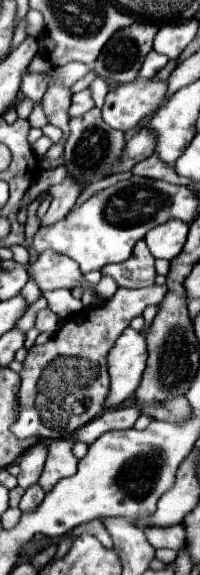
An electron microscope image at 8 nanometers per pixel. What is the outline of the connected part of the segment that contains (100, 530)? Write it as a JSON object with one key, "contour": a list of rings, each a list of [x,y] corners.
{"contour":[[[93,519],[91,523],[85,523],[85,525],[79,525],[79,527],[75,527],[75,529],[73,529],[73,535],[75,535],[75,537],[77,537],[77,535],[81,535],[81,533],[91,533],[93,537],[97,537],[97,539],[101,541],[101,545],[103,545],[103,547],[113,549],[111,535],[107,533],[107,529],[105,529],[105,525],[103,525],[103,521],[101,521],[101,519]]]}

